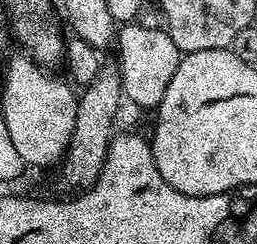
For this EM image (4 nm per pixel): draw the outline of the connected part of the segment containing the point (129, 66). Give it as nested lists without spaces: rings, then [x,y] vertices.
[[[134,20],[116,31],[115,49],[121,57],[119,73],[124,97],[152,111],[163,100],[163,92],[167,92],[167,84],[171,84],[171,76],[175,76],[175,68],[179,68],[183,55],[175,40],[171,40],[168,30],[156,30],[153,26],[140,26],[139,23]]]

